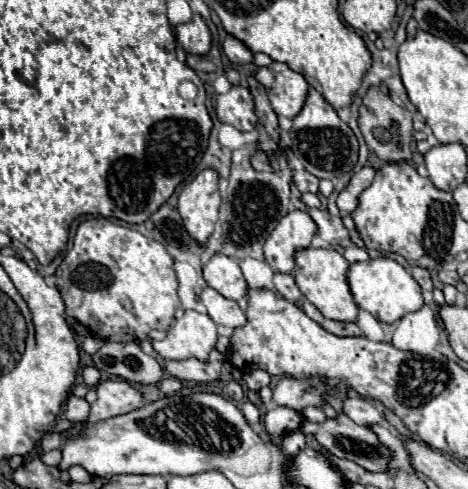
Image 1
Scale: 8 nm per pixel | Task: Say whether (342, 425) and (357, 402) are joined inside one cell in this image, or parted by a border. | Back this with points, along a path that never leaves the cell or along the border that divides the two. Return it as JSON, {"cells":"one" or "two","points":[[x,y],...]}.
{"cells":"two","points":[[344,412],[354,423],[370,427]]}

